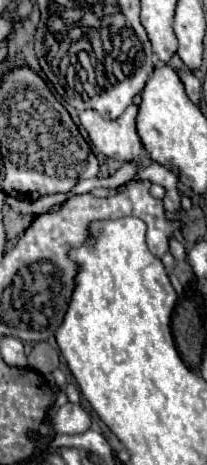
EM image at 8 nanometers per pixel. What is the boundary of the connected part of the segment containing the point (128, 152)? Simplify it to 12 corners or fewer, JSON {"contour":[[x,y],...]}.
{"contour":[[137,106],[117,120],[95,110],[79,112],[81,126],[107,158],[139,158]]}

